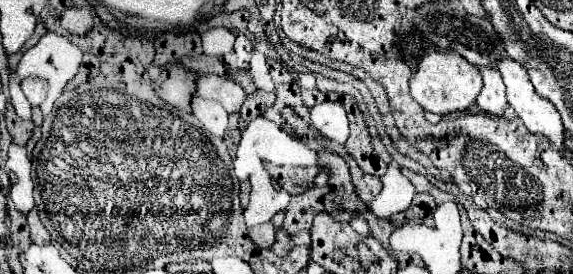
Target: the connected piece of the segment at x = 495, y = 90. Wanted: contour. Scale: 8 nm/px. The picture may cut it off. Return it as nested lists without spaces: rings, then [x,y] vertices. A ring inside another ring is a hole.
[[[479,67],[479,73],[483,77],[483,89],[477,97],[479,107],[491,115],[503,115],[507,109],[507,99],[497,67]]]

